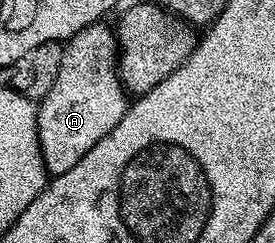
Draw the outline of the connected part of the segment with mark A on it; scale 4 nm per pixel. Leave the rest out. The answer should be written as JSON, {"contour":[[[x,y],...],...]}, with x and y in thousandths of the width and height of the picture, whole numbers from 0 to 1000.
{"contour":[[[324,103],[229,181],[204,342],[135,436],[138,584],[160,687],[185,733],[215,728],[233,704],[262,704],[458,469],[465,387],[429,317],[429,156],[404,107]]]}

